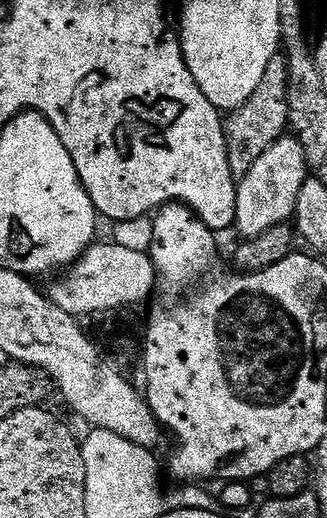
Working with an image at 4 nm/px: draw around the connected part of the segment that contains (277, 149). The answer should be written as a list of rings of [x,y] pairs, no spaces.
[[[282,137],[258,161],[254,169],[243,176],[236,185],[236,221],[234,231],[240,234],[241,240],[253,239],[266,229],[279,223],[288,223],[296,210],[296,198],[302,185],[310,177],[306,153],[295,138]]]

